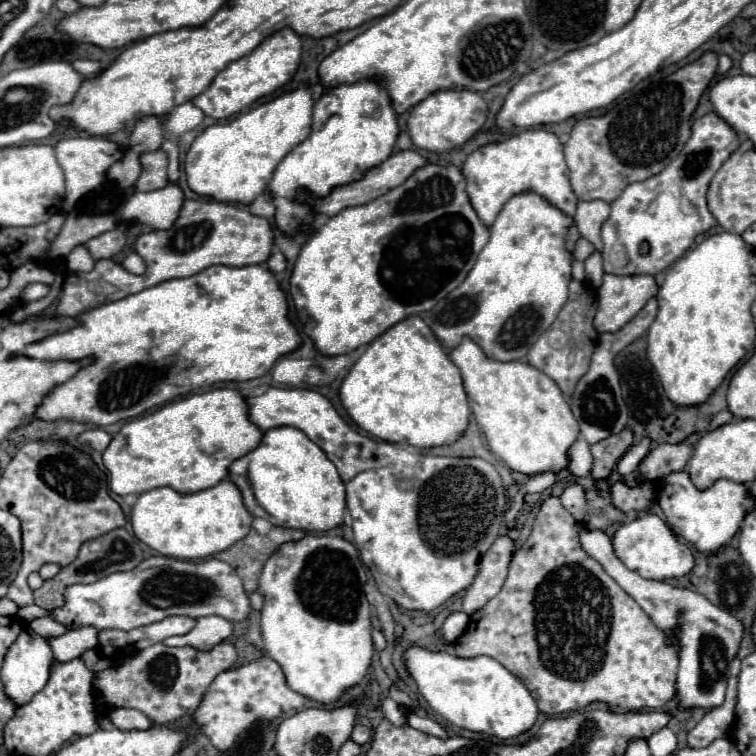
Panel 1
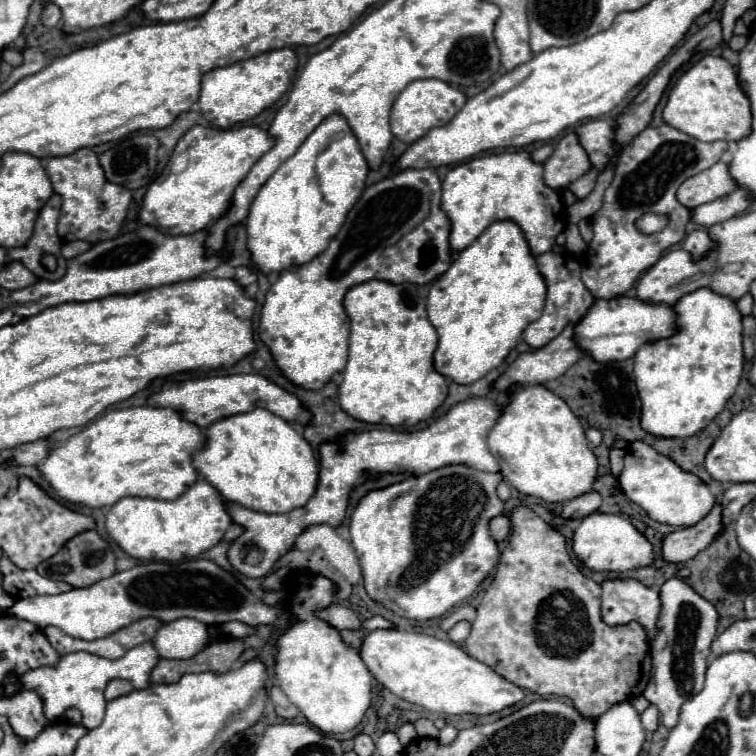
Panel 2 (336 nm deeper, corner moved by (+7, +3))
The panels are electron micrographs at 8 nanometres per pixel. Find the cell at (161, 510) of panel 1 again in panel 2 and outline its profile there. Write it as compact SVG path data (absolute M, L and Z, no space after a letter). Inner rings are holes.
M197 480L185 494L175 500L153 500L153 498L121 498L113 504L105 516L105 528L113 542L133 558L139 560L159 560L159 562L177 562L181 558L197 558L201 552L213 548L231 526L231 516L223 512L223 498L221 494L211 488L205 480Z

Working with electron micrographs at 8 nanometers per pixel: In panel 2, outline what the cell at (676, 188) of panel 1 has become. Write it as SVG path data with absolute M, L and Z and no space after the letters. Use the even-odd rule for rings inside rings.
M667 124L661 126L647 126L643 132L639 132L631 144L627 144L625 148L621 148L619 152L619 160L615 166L615 176L611 186L605 190L605 202L601 206L601 210L597 210L591 216L591 226L593 226L593 240L591 240L591 250L595 252L593 260L581 262L581 280L585 284L585 288L595 296L595 298L605 298L611 300L611 296L621 296L625 294L633 282L647 270L651 268L651 264L655 264L655 260L659 260L659 256L673 244L681 242L685 238L685 226L689 222L689 210L679 204L679 200L675 200L675 192L679 188L679 184L683 184L683 180L707 170L709 166L713 166L715 162L719 162L721 154L727 150L727 142L719 140L719 142L701 142L695 140L691 136L683 136L683 132L675 132L675 128L667 128ZM647 212L657 212L657 214L665 214L669 218L667 226L661 232L655 234L641 234L635 228L635 220Z

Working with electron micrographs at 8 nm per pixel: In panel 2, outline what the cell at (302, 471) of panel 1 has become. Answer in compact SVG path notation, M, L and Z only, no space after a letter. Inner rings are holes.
M265 408L221 418L205 428L205 444L193 456L193 468L225 500L235 500L257 512L291 512L315 492L319 464L313 448L293 424Z

